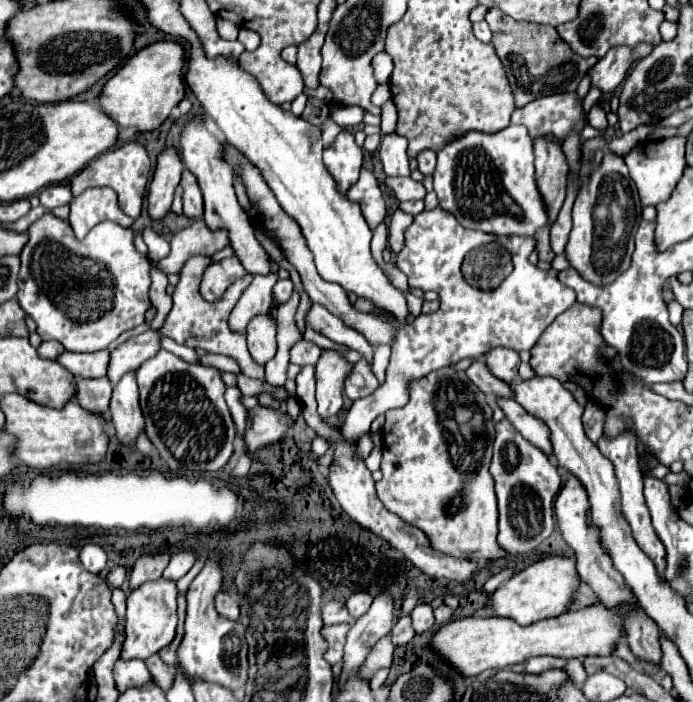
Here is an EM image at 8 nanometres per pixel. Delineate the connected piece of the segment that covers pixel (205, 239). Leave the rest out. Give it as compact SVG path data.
M196 220L192 226L174 234L174 238L170 240L170 246L172 246L170 256L158 262L158 266L166 274L180 272L182 266L192 256L210 256L210 254L222 250L224 246L228 246L228 236L224 230L212 232L206 228L206 224L202 220Z

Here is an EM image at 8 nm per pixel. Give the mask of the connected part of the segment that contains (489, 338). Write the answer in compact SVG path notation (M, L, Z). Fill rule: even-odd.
M434 208L430 212L424 210L414 218L412 226L406 230L406 246L396 256L396 264L408 276L410 286L438 292L440 310L428 318L416 318L410 326L402 326L398 330L396 342L392 344L386 380L374 394L352 404L342 424L346 438L358 440L370 430L370 424L378 414L404 406L410 398L410 382L424 378L432 370L454 366L462 358L480 358L496 346L520 352L530 350L538 342L554 318L566 312L576 298L574 290L558 282L558 272L554 268L540 270L530 264L528 256L534 246L534 240L522 236L492 236L478 230L466 230L442 208ZM490 242L498 242L510 252L514 270L492 290L474 288L464 280L462 262L470 250Z

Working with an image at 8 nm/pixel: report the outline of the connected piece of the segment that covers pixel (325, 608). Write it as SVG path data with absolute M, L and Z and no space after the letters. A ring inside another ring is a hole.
M328 600L322 604L322 620L324 624L340 624L340 622L354 624L354 618L348 614L346 606L338 600Z

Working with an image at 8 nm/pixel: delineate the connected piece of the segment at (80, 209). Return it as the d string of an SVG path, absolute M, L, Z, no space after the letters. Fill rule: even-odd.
M90 188L70 202L68 222L78 240L82 240L96 224L112 220L124 228L132 226L132 218L126 216L116 200L114 190L110 188Z

